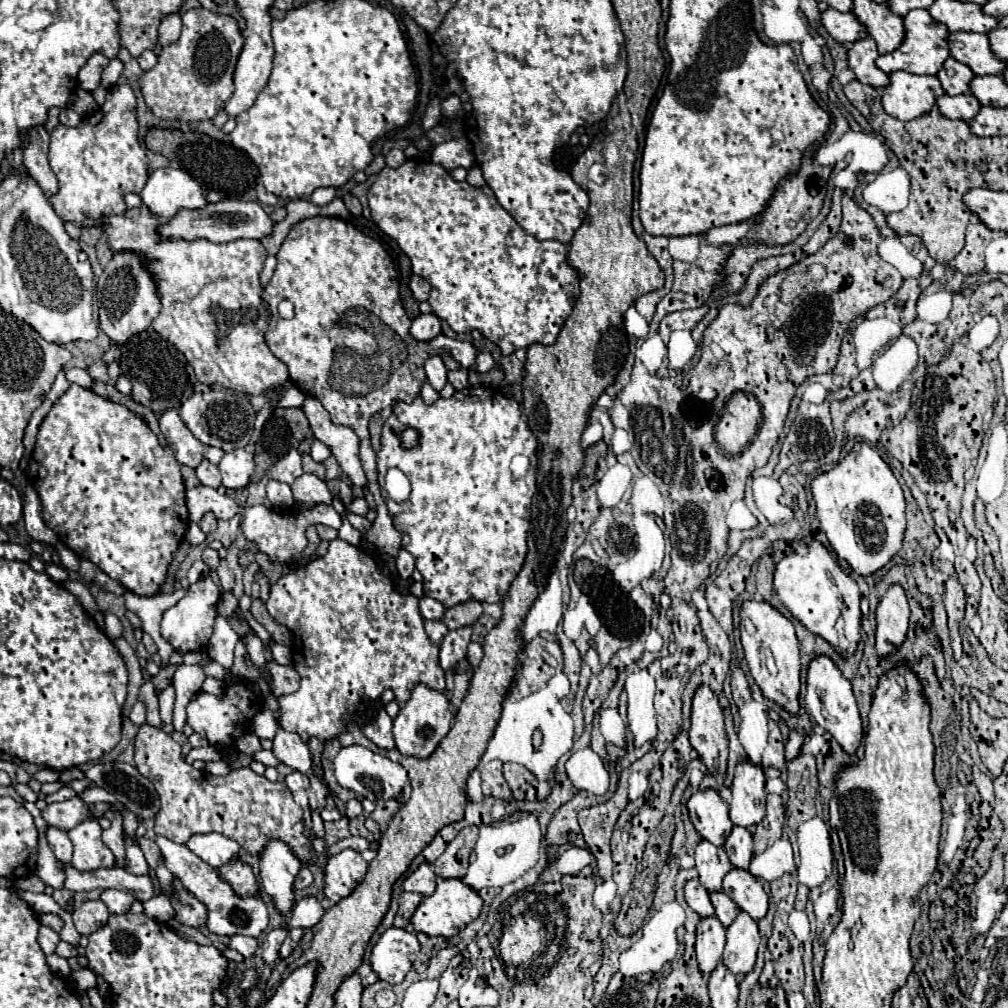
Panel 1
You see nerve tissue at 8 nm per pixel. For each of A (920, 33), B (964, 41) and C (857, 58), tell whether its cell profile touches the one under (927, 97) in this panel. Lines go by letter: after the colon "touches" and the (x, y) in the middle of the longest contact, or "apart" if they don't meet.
A: touches (912, 72)
B: apart
C: touches (888, 83)

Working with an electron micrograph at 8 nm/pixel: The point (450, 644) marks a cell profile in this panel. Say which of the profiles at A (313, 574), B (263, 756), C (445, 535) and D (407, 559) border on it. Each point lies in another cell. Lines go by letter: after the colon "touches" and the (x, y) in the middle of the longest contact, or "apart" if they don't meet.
A: touches (438, 660)
B: apart
C: apart
D: apart

